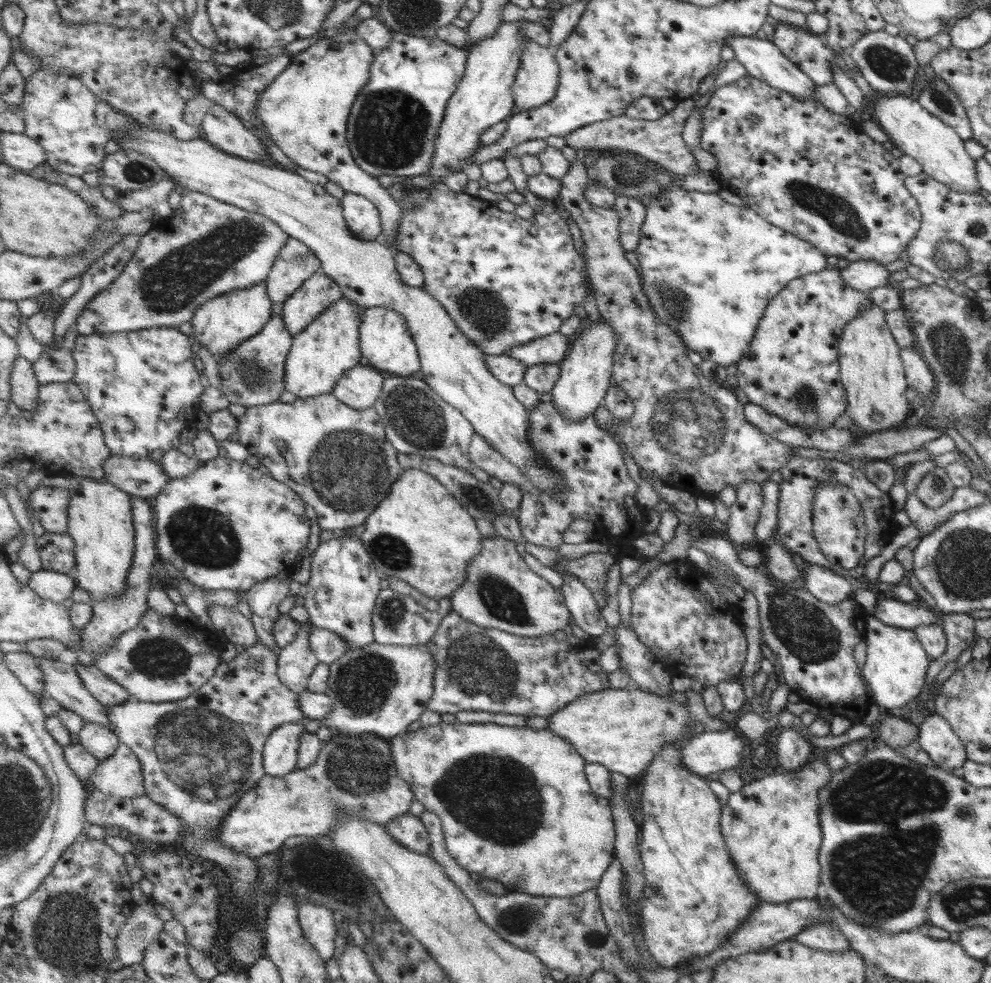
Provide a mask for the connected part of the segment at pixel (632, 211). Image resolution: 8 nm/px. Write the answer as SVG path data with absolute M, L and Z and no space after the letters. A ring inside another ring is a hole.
M623 195L616 197L614 208L621 217L621 243L625 251L635 253L641 239L641 230L648 216L647 205Z

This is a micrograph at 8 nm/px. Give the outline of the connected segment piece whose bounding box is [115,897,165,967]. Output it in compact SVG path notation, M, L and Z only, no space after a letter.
M151 897L131 910L129 920L119 929L116 945L116 958L125 966L139 964L145 951L163 932L165 921L157 917Z

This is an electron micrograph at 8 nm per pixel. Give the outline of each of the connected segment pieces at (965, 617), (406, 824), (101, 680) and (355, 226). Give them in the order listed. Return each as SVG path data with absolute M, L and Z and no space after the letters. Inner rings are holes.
M945 613L941 614L941 628L946 638L947 648L940 658L931 660L925 670L924 685L919 690L920 697L925 697L924 692L928 690L931 681L947 662L954 661L964 650L973 648L975 644L975 624L973 618L967 613Z
M407 813L403 817L397 817L384 825L384 829L405 848L415 850L417 854L429 854L432 843L428 827L417 815Z
M74 664L80 677L84 680L88 691L103 704L103 706L115 706L123 704L132 697L132 694L115 679L105 674L99 667Z
M347 192L341 200L344 207L344 217L355 235L361 240L381 240L384 226L380 210L376 203L365 198L363 194Z

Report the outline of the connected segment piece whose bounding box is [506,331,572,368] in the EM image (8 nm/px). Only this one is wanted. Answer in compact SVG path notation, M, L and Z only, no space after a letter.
M557 331L549 336L516 346L506 354L525 363L528 368L538 364L561 363L571 347L572 340Z

